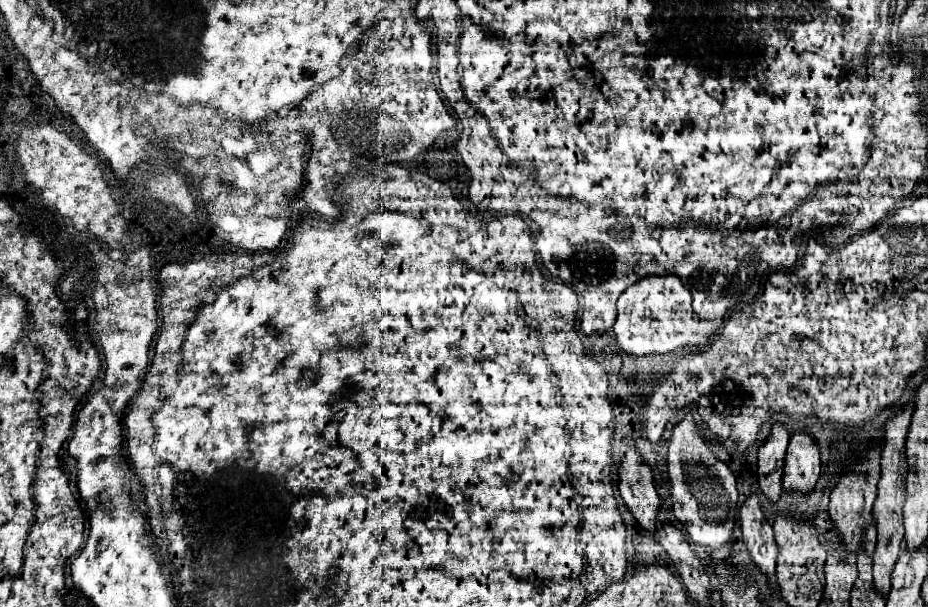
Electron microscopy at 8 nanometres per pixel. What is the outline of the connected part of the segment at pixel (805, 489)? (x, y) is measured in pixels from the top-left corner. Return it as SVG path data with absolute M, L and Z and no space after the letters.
M806 433L790 437L784 457L784 489L788 493L810 495L820 479L820 453L814 449L814 439Z

